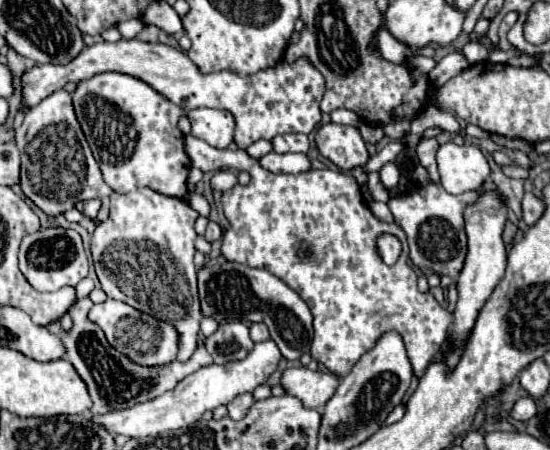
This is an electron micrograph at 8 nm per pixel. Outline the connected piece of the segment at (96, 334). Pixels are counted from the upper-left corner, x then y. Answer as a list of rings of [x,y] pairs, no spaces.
[[[90,298],[78,300],[68,310],[74,326],[70,330],[62,330],[62,334],[60,334],[68,362],[76,368],[76,372],[88,384],[88,392],[90,392],[92,402],[94,402],[94,406],[90,410],[92,414],[104,414],[108,410],[124,410],[124,408],[130,408],[134,404],[148,402],[148,400],[162,396],[164,392],[176,388],[176,384],[180,380],[184,380],[186,376],[190,376],[192,372],[212,364],[212,356],[206,352],[206,348],[198,346],[188,362],[172,360],[172,364],[164,364],[164,366],[156,366],[156,368],[144,368],[144,366],[136,364],[134,360],[128,360],[128,356],[124,356],[122,352],[118,352],[116,348],[112,348],[108,344],[100,326],[92,324],[88,320],[88,312],[92,306],[94,304]]]

